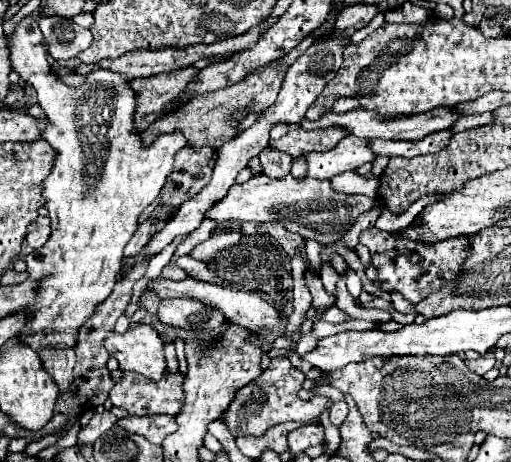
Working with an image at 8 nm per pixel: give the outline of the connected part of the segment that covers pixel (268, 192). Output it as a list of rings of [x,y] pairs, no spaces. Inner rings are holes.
[[[261,173],[243,185],[235,183],[229,193],[219,203],[215,203],[211,211],[207,211],[207,217],[215,219],[217,223],[225,219],[279,223],[285,229],[299,233],[303,239],[315,239],[319,245],[331,245],[351,229],[359,215],[374,207],[374,202],[365,195],[339,193],[331,187],[331,181],[319,181],[311,177],[295,179],[291,173],[281,179],[269,179],[265,173]]]

